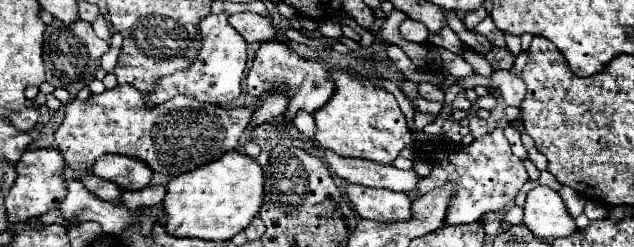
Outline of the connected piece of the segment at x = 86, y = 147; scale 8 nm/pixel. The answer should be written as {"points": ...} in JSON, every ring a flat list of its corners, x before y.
{"points":[[117,85,101,95,91,95,85,103,79,99,69,101,65,119,55,131,55,143,65,163,75,171,89,171,101,155,121,153,149,161,147,165,153,171,177,177,235,151,239,137,267,95,269,91,261,93,253,105,243,109,225,109,221,105,195,101,187,95,175,95,161,105,149,107,145,103,145,93,137,91,133,85]]}

